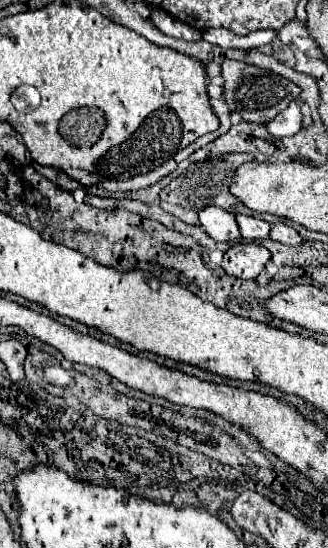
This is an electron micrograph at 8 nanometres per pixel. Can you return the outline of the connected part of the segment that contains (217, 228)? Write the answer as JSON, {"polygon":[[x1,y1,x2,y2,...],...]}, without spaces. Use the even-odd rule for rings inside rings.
{"polygon":[[202,207,198,211,198,221,202,229,214,239,214,241,230,241,234,243,240,237,238,225,234,223,234,215,230,215,222,207]]}

